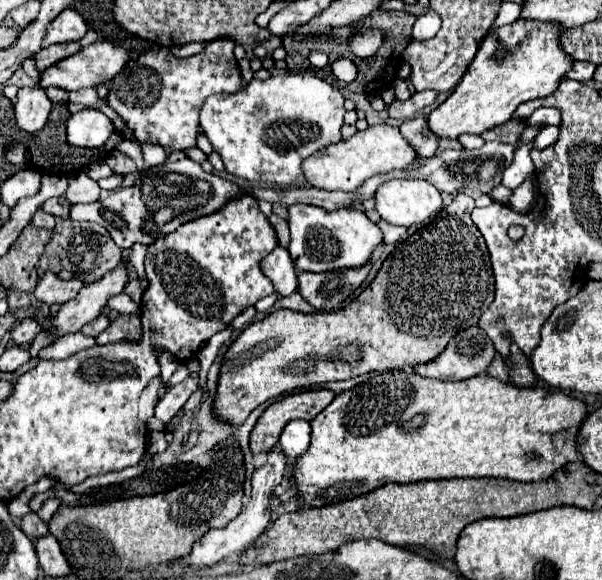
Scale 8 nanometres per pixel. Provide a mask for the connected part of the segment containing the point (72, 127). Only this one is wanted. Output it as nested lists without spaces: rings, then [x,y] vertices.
[[[80,110],[66,120],[68,144],[80,148],[98,148],[114,132],[112,122],[98,110]]]

